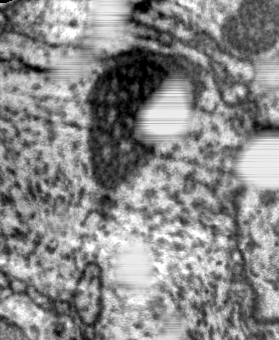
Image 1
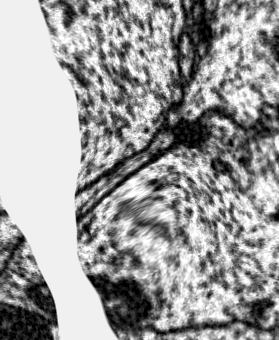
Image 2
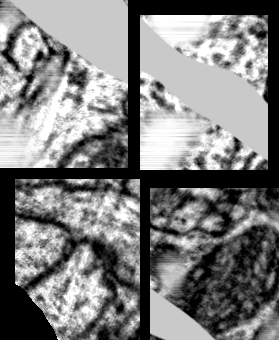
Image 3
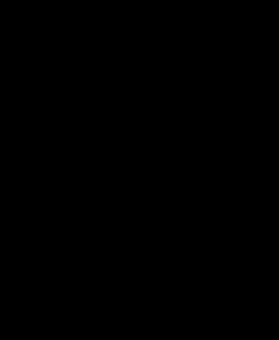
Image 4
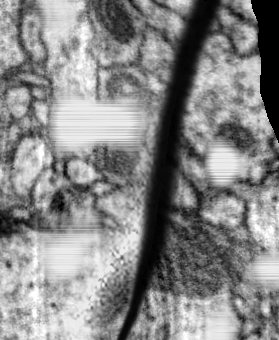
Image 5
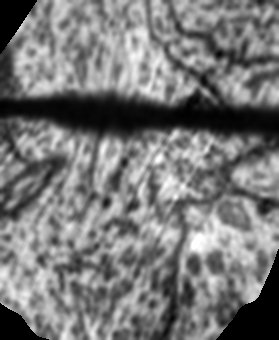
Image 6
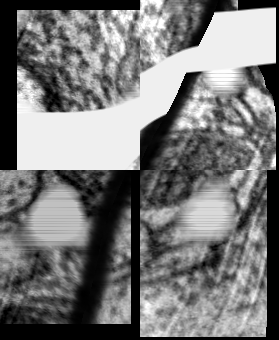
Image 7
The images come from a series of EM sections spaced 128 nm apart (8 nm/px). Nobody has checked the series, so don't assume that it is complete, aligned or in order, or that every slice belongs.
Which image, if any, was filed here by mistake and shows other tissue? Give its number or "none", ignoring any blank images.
5

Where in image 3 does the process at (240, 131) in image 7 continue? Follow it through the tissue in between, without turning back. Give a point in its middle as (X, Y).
(218, 224)

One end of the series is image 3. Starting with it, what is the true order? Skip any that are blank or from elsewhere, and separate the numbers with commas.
3, 7, 2, 6, 1

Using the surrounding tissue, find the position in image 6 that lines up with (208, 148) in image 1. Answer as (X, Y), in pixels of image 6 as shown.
(220, 147)

